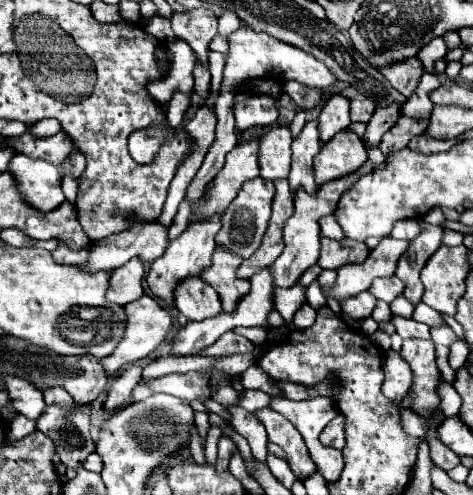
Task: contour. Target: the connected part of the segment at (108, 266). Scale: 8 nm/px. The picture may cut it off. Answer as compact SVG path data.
M160 222L136 224L126 232L94 242L90 260L84 268L88 272L98 270L112 272L114 268L124 266L134 256L140 256L144 262L154 262L156 258L162 256L166 246L168 246L168 226Z

